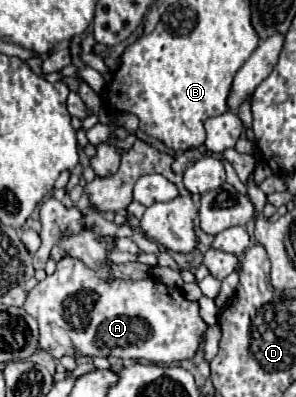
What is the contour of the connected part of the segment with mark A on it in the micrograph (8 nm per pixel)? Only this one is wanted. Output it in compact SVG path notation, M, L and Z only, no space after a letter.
M62 258L62 262L56 264L54 274L46 276L42 282L38 282L30 292L22 306L30 316L38 320L38 332L40 332L40 346L44 352L52 354L54 358L62 356L112 356L114 352L124 350L124 358L132 360L150 360L150 362L162 362L172 364L186 358L194 358L200 338L206 332L206 322L200 318L198 302L190 302L182 296L180 288L168 288L156 278L142 278L142 280L104 280L94 274L84 262L78 262L78 258Z

